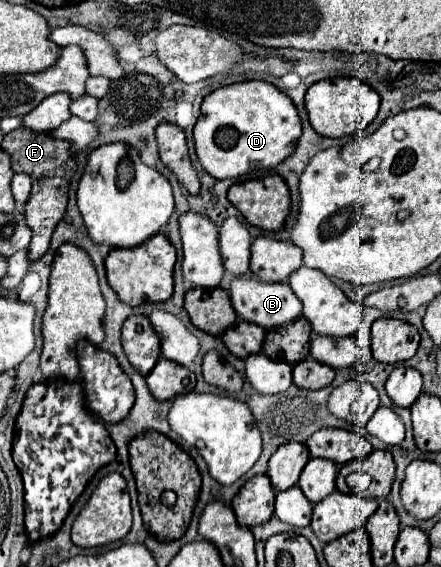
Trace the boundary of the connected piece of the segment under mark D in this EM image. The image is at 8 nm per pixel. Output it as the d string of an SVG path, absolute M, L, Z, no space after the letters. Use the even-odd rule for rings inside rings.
M264 80L214 90L204 98L200 118L194 126L198 160L216 180L240 178L256 170L272 170L294 152L300 136L300 118L292 100Z

